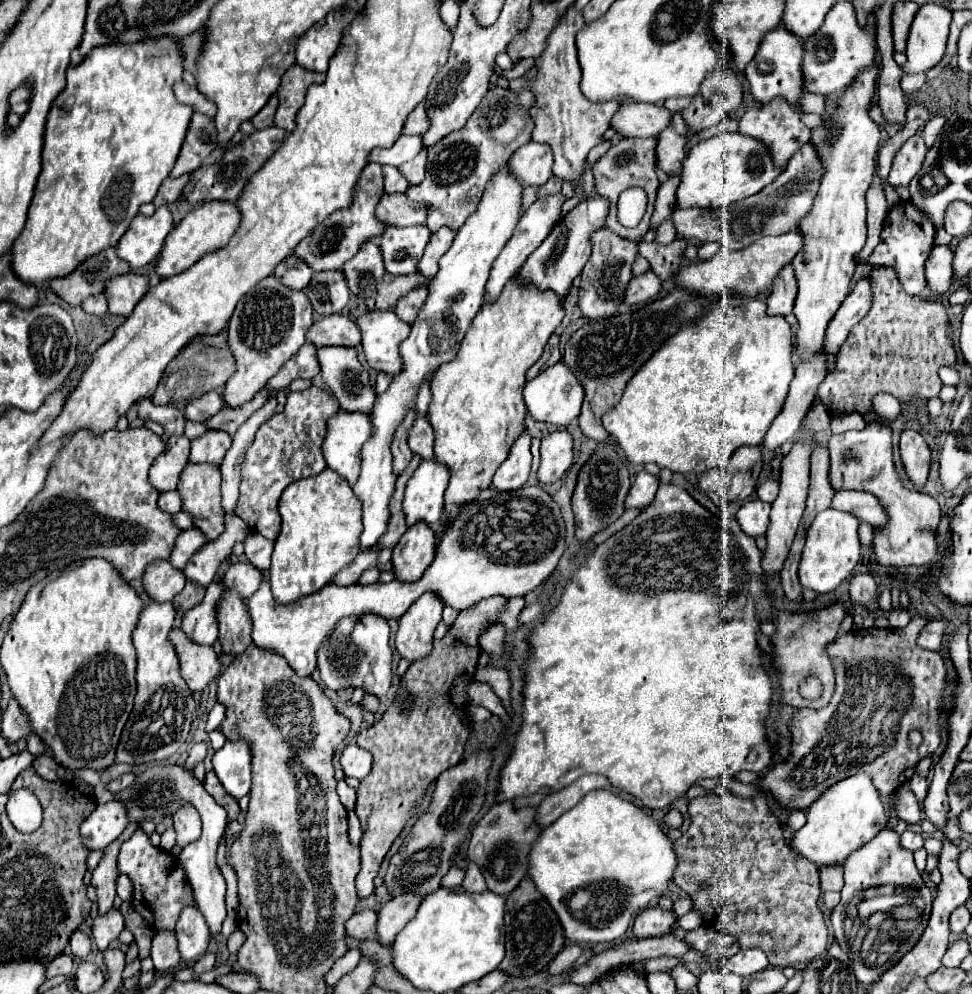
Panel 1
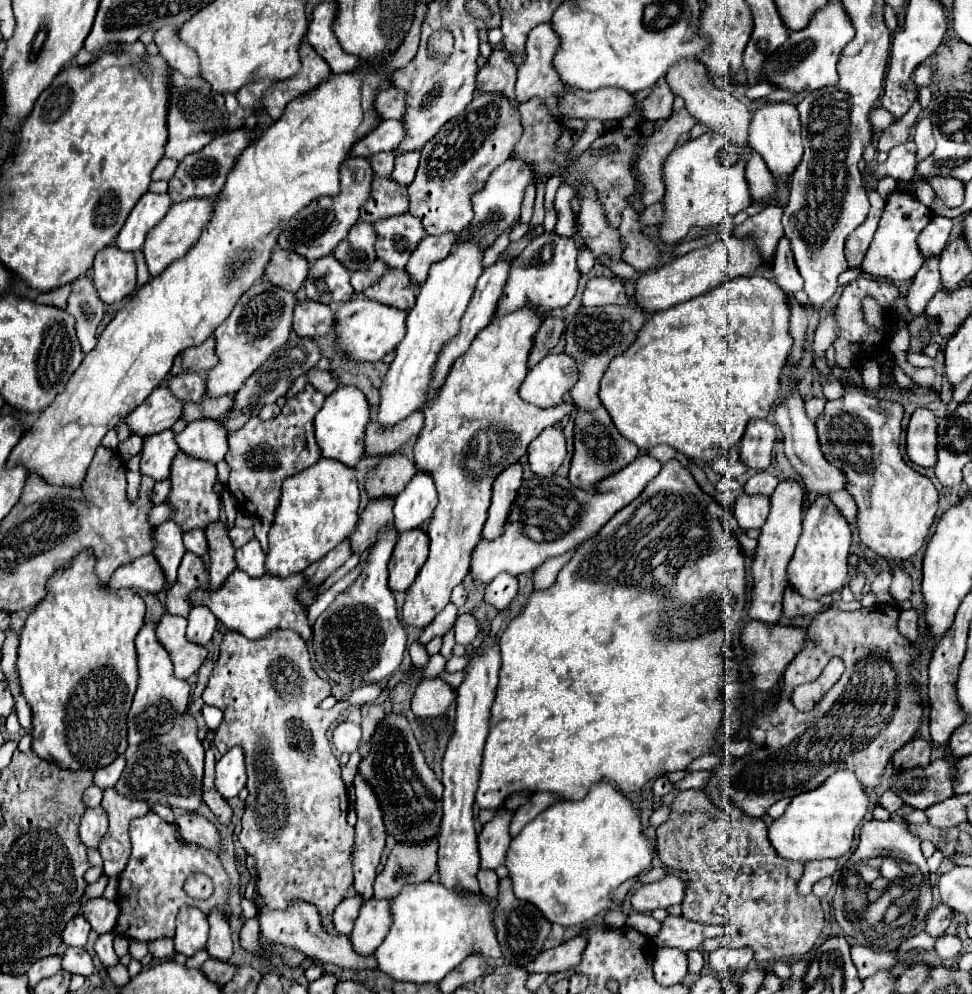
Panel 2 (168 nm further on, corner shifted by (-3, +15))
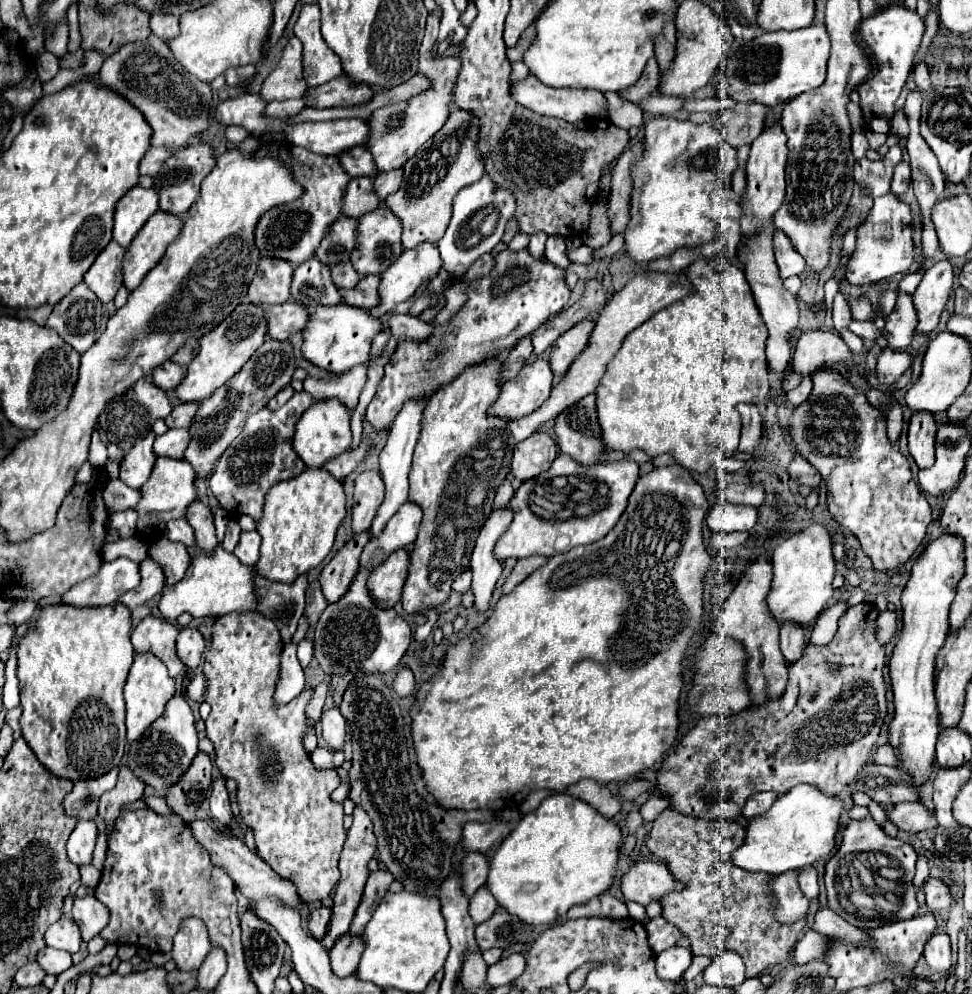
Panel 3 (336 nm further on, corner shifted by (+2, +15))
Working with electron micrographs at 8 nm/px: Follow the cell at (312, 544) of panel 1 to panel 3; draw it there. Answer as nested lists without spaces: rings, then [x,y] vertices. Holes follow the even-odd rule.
[[[306,467],[298,477],[280,481],[266,495],[264,515],[256,523],[262,537],[256,569],[270,581],[292,583],[298,575],[318,567],[330,553],[336,531],[346,517],[346,493],[342,481],[330,477],[322,467]]]

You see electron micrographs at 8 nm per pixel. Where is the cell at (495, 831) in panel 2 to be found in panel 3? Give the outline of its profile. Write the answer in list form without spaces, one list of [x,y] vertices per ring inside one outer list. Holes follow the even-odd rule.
[[[474,851],[462,859],[462,885],[464,885],[464,893],[468,897],[486,883],[488,871],[490,871],[490,865],[488,865],[488,857],[484,857],[484,853]]]

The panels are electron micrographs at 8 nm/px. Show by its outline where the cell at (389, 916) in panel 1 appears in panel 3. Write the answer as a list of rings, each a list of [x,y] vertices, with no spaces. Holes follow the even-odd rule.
[[[344,933],[334,943],[334,947],[330,949],[330,965],[332,965],[332,971],[338,977],[352,975],[354,969],[358,967],[358,957],[362,957],[362,949],[364,949],[362,933],[358,937],[350,937],[348,933]]]

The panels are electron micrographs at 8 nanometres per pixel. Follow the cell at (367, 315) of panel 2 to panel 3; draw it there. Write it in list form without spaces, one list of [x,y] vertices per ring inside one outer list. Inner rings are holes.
[[[346,303],[318,305],[318,309],[310,309],[310,321],[304,327],[302,355],[326,371],[346,373],[352,367],[370,361],[370,345],[380,331],[384,331],[382,321],[378,317],[370,317],[370,311],[362,307],[352,307]]]

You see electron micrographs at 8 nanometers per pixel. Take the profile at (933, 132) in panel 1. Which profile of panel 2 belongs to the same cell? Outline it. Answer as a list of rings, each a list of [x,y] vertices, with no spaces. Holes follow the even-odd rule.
[[[923,117],[917,127],[915,127],[915,133],[913,133],[913,141],[917,145],[917,163],[923,161],[925,157],[929,157],[935,149],[935,139],[933,139],[933,131],[931,131],[931,119],[929,117]]]

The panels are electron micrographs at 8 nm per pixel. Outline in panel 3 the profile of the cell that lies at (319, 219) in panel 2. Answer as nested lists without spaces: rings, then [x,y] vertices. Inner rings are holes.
[[[294,145],[284,147],[280,153],[282,159],[294,169],[294,179],[304,185],[304,195],[298,201],[270,209],[260,217],[256,227],[256,245],[262,257],[280,257],[298,267],[314,257],[314,249],[318,249],[330,225],[334,225],[334,221],[338,221],[342,215],[342,193],[346,191],[346,185],[352,177],[342,169],[338,157],[316,155]]]

